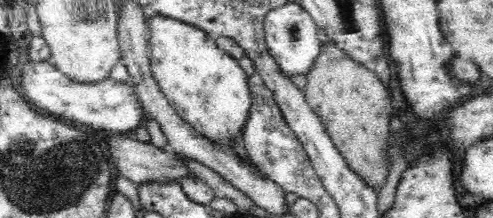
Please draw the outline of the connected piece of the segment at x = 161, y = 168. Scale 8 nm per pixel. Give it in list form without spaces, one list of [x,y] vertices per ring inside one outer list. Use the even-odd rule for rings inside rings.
[[[107,138],[107,144],[109,144],[109,150],[111,150],[113,162],[119,170],[118,174],[133,181],[138,186],[148,181],[175,181],[181,184],[185,178],[194,176],[190,168],[182,162],[182,158],[161,148],[155,148],[151,143],[139,142],[137,139],[129,140],[129,138]]]

